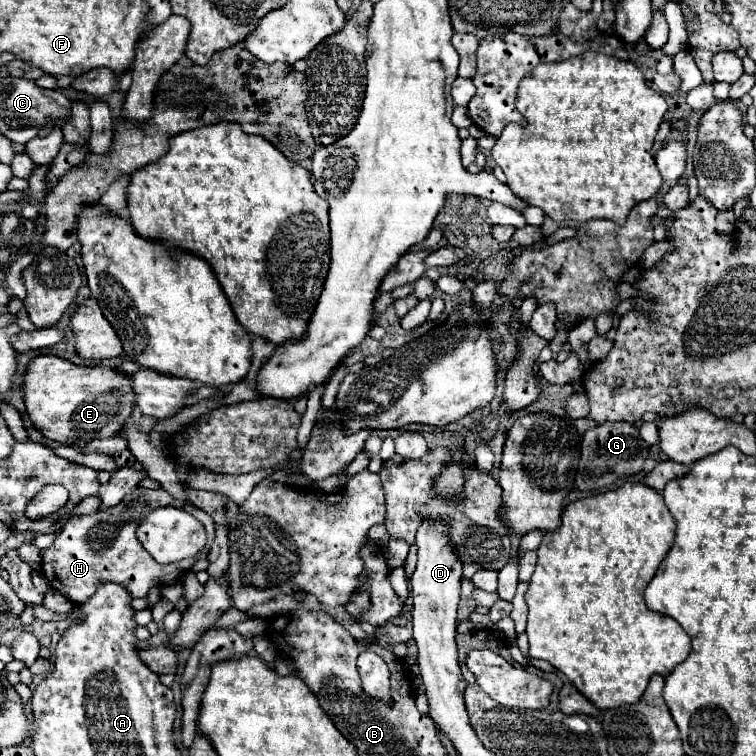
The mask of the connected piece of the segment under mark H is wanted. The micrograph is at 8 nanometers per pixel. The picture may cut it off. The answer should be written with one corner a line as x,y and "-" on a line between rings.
137,488
123,500
123,504
117,504
115,508
109,508
101,514
73,516
63,526
63,534
57,534
51,550
41,552
41,568
45,578
49,580
49,586
59,594
67,596
73,604
83,604
95,594
97,586
103,582
115,582
125,586
131,598
145,598
149,588
153,588
155,584
165,586
173,580
183,578
199,556
175,564
157,564
135,538
135,530
131,530
139,526
139,520
143,520
145,514
161,506
173,506
173,498
167,496
163,488

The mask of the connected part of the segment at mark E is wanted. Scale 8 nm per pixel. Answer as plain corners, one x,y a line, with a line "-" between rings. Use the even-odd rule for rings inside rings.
35,356
23,374
23,400
33,428
45,438
83,448
95,438
111,438
135,408
131,380
107,366
77,366
57,356

